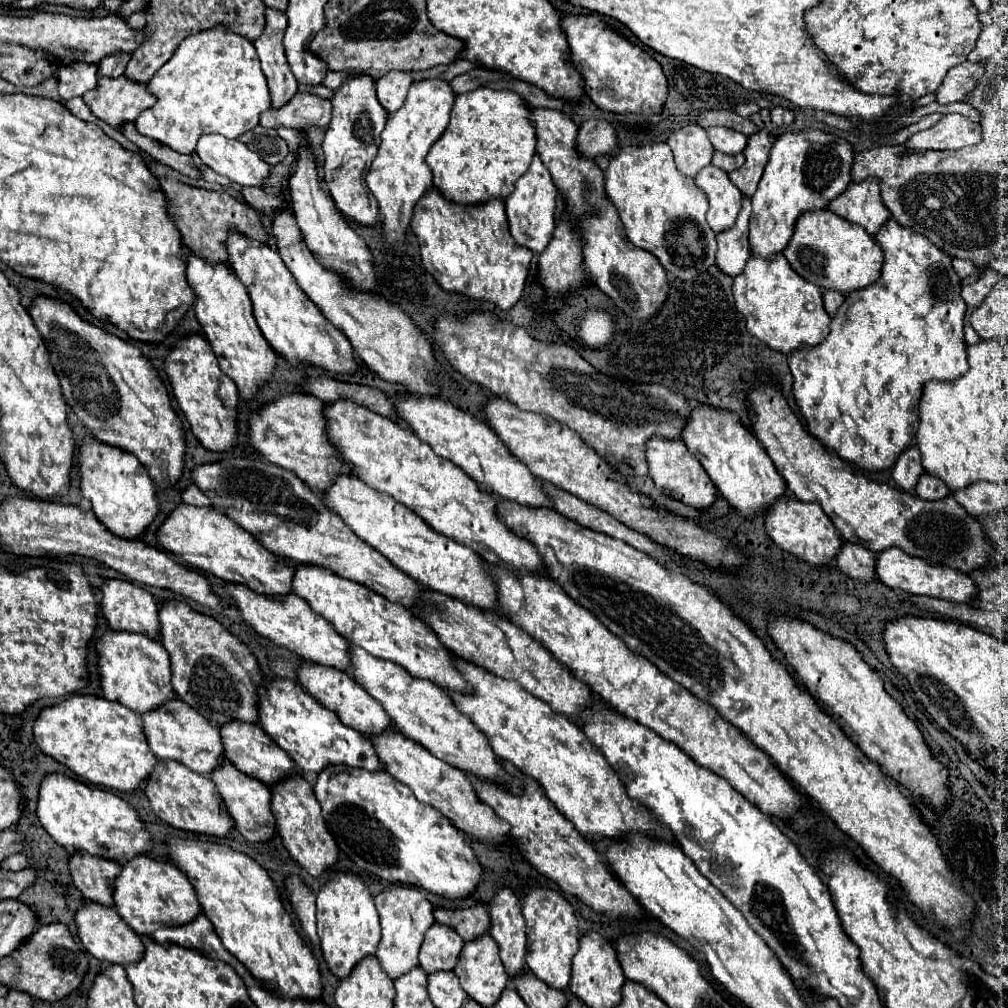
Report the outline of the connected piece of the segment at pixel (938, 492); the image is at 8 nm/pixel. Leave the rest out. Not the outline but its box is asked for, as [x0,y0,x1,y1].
[915,474,949,500]

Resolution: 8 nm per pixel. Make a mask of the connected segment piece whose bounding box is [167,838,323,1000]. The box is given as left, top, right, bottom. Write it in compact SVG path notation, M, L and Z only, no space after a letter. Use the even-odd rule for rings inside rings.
M175 838L167 846L175 866L185 872L195 886L203 912L215 926L223 946L241 960L253 978L283 998L321 1000L323 984L317 960L297 934L269 874L253 858L233 852L223 844L201 840L185 842Z

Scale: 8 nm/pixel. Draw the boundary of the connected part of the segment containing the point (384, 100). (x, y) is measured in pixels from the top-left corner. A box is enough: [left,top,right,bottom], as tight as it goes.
[377,72,411,116]

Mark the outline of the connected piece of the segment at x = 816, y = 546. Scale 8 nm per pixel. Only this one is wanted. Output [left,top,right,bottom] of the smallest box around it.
[765,496,843,570]

